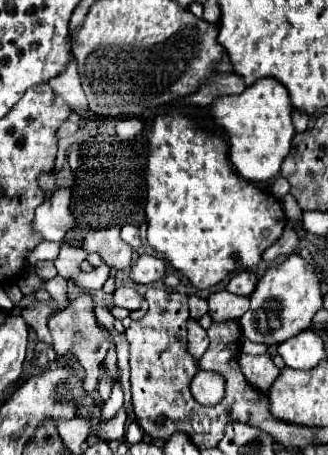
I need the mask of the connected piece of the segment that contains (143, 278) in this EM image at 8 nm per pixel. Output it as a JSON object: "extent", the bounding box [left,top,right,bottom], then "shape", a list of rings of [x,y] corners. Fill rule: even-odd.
{"extent":[130,254,166,284],"shape":[[[142,254],[130,270],[130,280],[136,284],[152,284],[166,276],[166,264],[150,254]]]}

